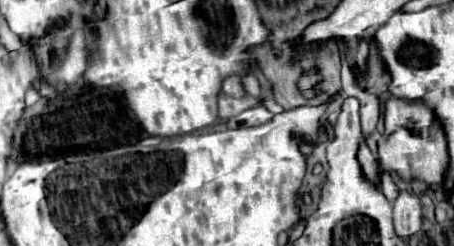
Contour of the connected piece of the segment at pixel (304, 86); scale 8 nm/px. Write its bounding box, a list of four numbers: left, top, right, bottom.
[297,68,323,100]

